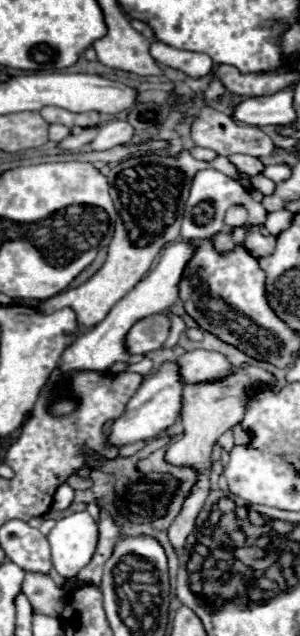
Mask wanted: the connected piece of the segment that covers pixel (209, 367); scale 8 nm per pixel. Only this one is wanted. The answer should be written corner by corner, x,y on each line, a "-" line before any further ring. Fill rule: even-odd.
196,349
190,353
184,353
176,359
180,365
180,375
184,383
202,383
202,381
216,381
224,375
232,373
232,365
228,359
216,351

